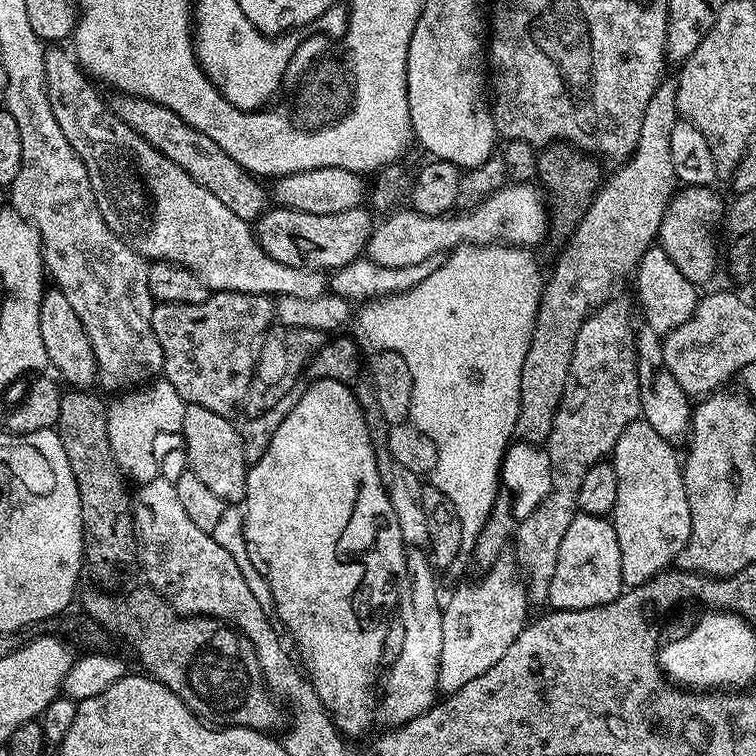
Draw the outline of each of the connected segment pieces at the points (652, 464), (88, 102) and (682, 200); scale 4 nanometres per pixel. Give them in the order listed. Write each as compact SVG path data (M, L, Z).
M638 418L630 426L626 426L626 430L622 430L622 434L618 438L618 442L613 446L610 453L610 462L614 466L614 474L618 474L618 498L614 498L614 510L610 514L610 519L614 530L618 534L618 550L622 554L622 578L628 588L638 586L642 582L646 582L650 578L654 578L654 574L663 572L669 567L679 556L682 549L686 546L686 542L690 538L690 502L686 498L686 486L684 485L684 474L682 471L682 460L678 455L677 449L670 442L666 442L666 438L662 438L662 434L658 434L658 430L654 430L654 426L650 426L644 419Z
M52 46L44 53L44 69L46 70L46 90L50 98L50 108L54 110L54 118L58 118L58 127L66 134L66 142L74 146L74 154L82 158L82 166L86 166L86 174L90 174L90 186L94 190L94 198L98 202L98 210L110 226L110 230L119 240L124 241L138 255L149 262L165 260L178 266L186 266L212 292L249 292L259 296L293 296L294 298L318 298L325 295L326 276L323 272L312 272L309 268L282 266L282 262L274 262L262 250L256 241L253 225L247 220L238 218L234 210L228 209L206 186L198 186L182 166L174 166L166 154L154 150L146 138L142 138L126 122L122 122L113 114L109 101L103 100L96 93L97 85L93 83L87 72L76 62L75 55L64 46Z
M681 187L664 211L658 246L670 254L670 262L678 266L691 284L703 286L716 272L716 240L712 237L712 224L721 223L722 204L715 187Z

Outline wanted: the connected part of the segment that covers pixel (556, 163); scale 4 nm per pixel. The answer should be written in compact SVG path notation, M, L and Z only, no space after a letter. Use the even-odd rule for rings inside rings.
M563 142L543 145L537 151L536 157L538 158L536 180L542 185L545 193L552 192L552 200L550 196L551 235L553 237L556 235L560 242L567 241L580 219L586 214L588 207L592 205L593 195L602 183L601 161L592 153L584 152L581 148Z

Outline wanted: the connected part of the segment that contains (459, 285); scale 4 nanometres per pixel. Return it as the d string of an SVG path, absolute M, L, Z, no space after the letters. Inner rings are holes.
M477 244L475 246L465 246L453 249L447 253L445 261L438 270L430 273L424 281L418 282L405 292L397 292L396 295L387 295L381 299L373 299L365 303L364 309L360 312L360 332L373 345L377 352L397 352L406 358L406 366L410 366L410 378L412 379L412 397L410 398L410 414L408 420L426 438L434 442L438 450L438 462L430 474L431 487L442 490L446 498L450 498L454 505L454 511L458 513L458 522L462 522L462 546L458 550L458 558L446 569L447 575L460 576L473 559L475 542L482 533L482 528L486 526L487 519L490 518L491 508L495 504L497 493L501 491L501 468L503 466L504 453L508 449L516 436L516 423L519 412L519 387L521 385L522 364L526 359L526 350L530 346L532 331L536 325L536 311L540 305L540 293L542 291L542 272L536 265L533 253L526 248L514 248L503 244Z

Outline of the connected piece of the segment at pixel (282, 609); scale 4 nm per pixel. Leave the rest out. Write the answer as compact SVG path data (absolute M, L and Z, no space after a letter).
M313 380L303 389L301 397L298 401L298 406L294 407L294 410L290 412L282 424L278 426L278 430L273 431L273 437L270 438L269 445L266 446L265 454L262 458L258 459L258 462L251 465L248 470L248 477L246 478L246 490L244 491L244 498L242 501L242 511L244 513L244 542L248 546L248 557L250 562L258 570L261 581L266 585L268 583L268 592L272 595L272 604L276 607L275 619L281 620L284 623L283 631L289 632L292 635L292 640L296 643L296 648L300 651L300 656L304 659L303 667L306 669L306 675L312 682L312 689L318 694L318 698L322 702L322 706L328 711L329 716L332 718L333 724L340 729L341 733L345 737L351 738L351 736L360 736L368 727L372 724L372 715L377 715L378 712L378 680L376 684L376 675L381 675L382 665L380 659L382 658L382 646L383 638L386 637L388 625L386 621L389 619L388 611L395 609L398 604L398 589L401 587L402 581L408 574L408 552L406 551L406 545L402 538L402 530L398 530L398 518L394 518L394 506L390 506L390 498L386 491L385 477L380 477L380 468L376 465L376 448L372 445L372 436L368 433L368 420L364 417L364 412L360 409L360 404L356 401L356 396L351 392L352 388L347 383L336 380Z

